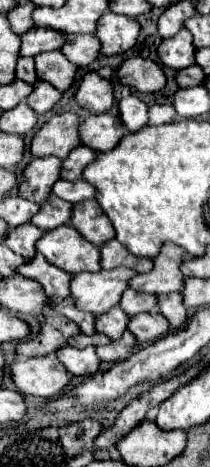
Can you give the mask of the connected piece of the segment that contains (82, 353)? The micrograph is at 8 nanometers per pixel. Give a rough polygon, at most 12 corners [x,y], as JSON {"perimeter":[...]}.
{"perimeter":[[64,346],[60,362],[74,376],[100,370],[96,348]]}

